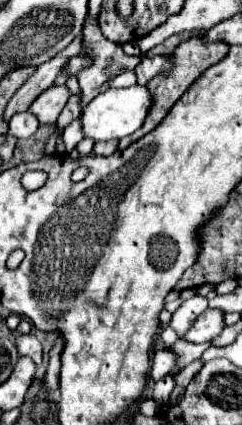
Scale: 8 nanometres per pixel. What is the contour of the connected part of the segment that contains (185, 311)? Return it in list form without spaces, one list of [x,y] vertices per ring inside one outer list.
[[[193,296],[187,302],[179,306],[179,310],[171,318],[171,328],[177,332],[177,336],[183,336],[189,326],[192,326],[197,317],[208,308],[208,300],[203,296]]]

